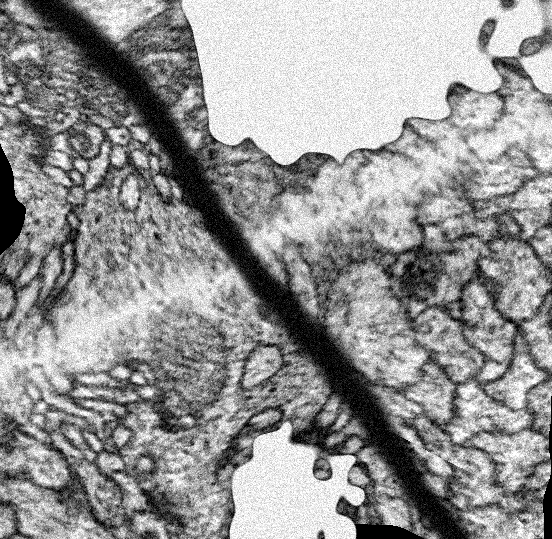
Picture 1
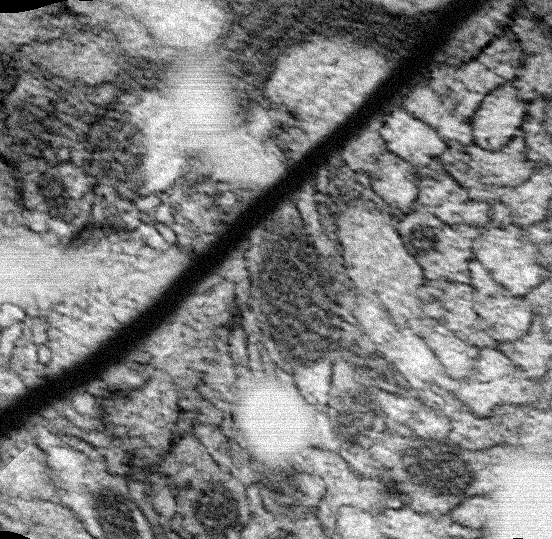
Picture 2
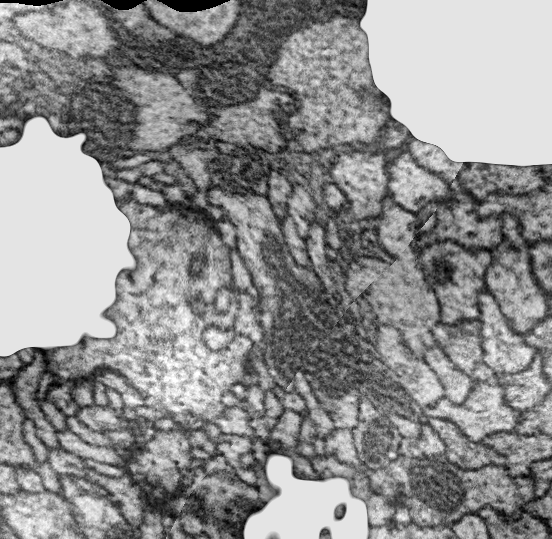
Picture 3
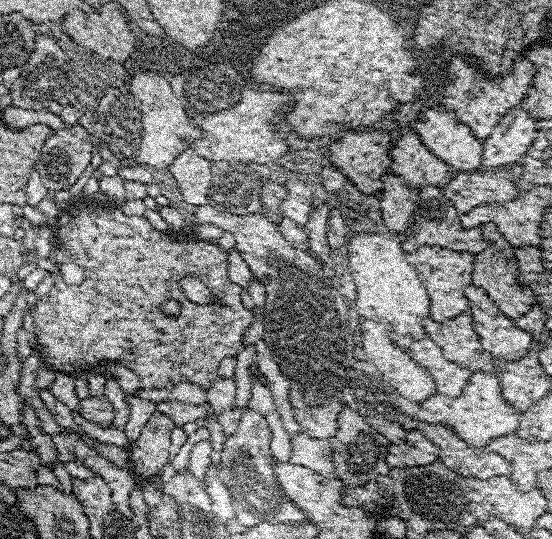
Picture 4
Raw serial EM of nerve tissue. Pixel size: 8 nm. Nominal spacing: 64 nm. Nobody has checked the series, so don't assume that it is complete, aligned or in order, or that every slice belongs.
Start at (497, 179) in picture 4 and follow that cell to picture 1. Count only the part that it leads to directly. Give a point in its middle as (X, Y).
(506, 177)

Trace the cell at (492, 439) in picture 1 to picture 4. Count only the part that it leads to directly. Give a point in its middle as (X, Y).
(527, 459)

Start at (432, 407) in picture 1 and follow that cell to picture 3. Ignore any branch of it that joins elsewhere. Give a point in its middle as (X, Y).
(457, 384)

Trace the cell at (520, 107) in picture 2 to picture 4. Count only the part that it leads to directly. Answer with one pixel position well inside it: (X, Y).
(510, 142)

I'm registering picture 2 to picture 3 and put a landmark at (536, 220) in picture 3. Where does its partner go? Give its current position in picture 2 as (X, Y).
(523, 207)

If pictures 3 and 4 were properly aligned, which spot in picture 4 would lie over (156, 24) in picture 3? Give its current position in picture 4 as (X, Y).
(152, 26)

